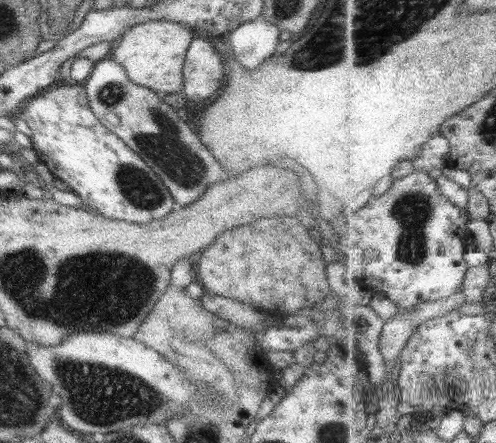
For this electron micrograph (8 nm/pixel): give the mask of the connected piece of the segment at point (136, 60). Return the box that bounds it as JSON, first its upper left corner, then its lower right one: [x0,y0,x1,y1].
[109,21,194,99]

